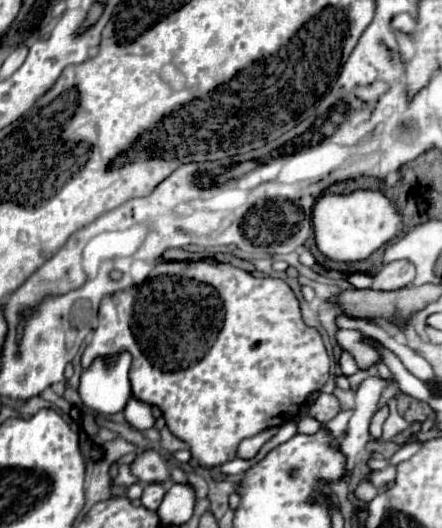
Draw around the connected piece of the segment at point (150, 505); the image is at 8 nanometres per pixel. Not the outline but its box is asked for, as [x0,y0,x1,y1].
[140,483,166,511]

